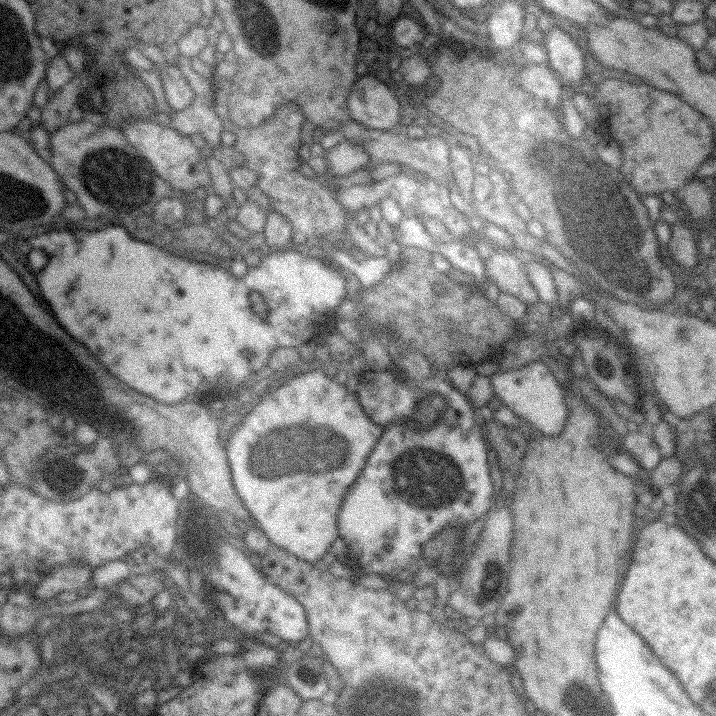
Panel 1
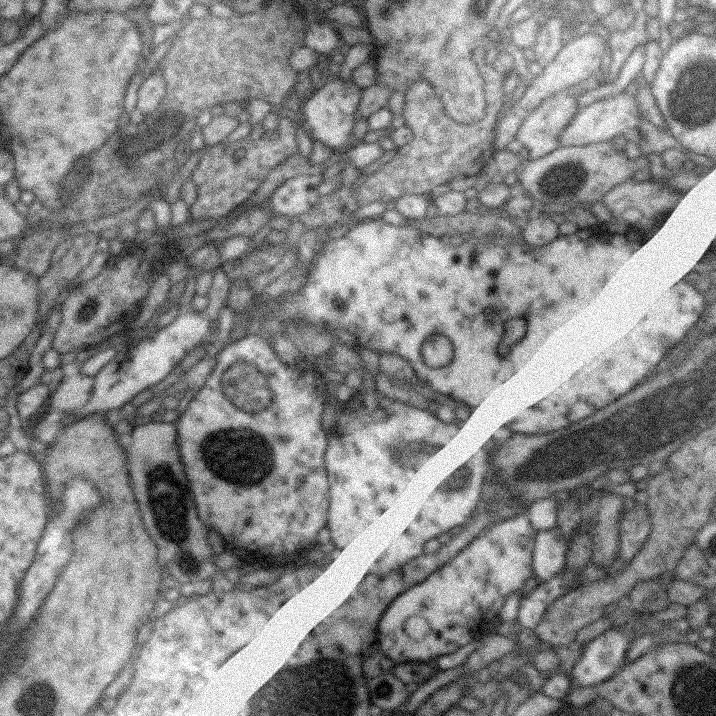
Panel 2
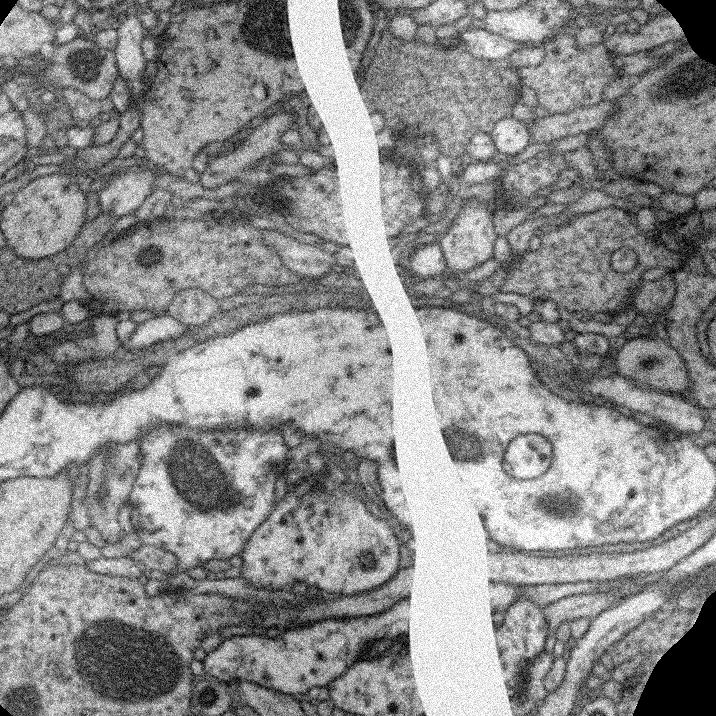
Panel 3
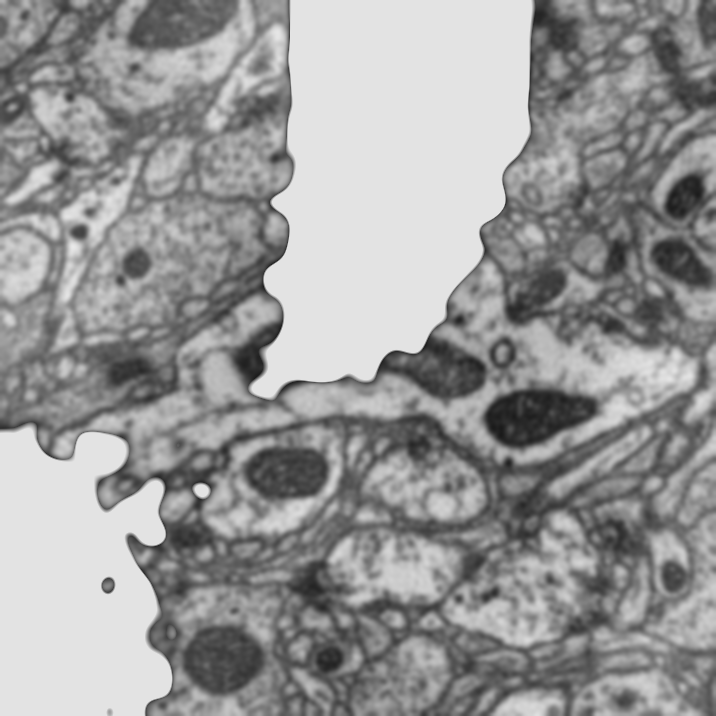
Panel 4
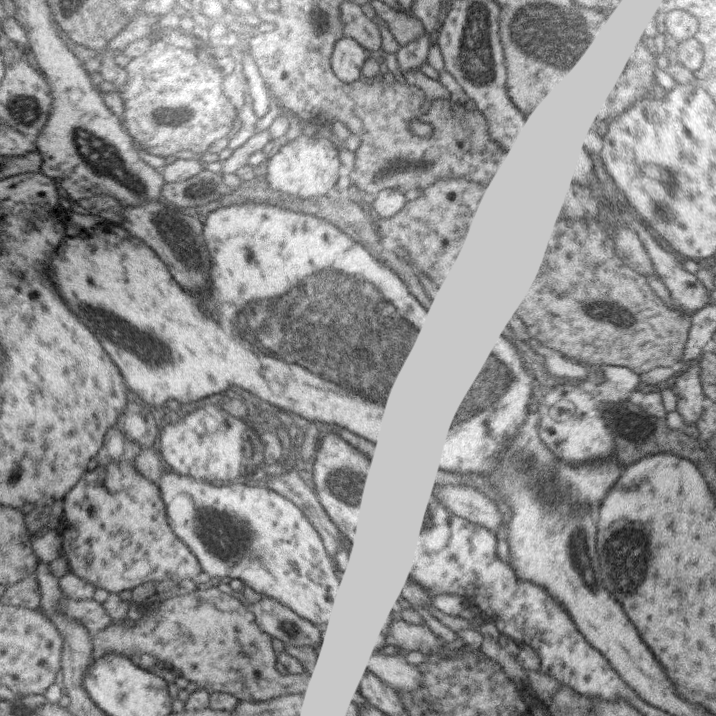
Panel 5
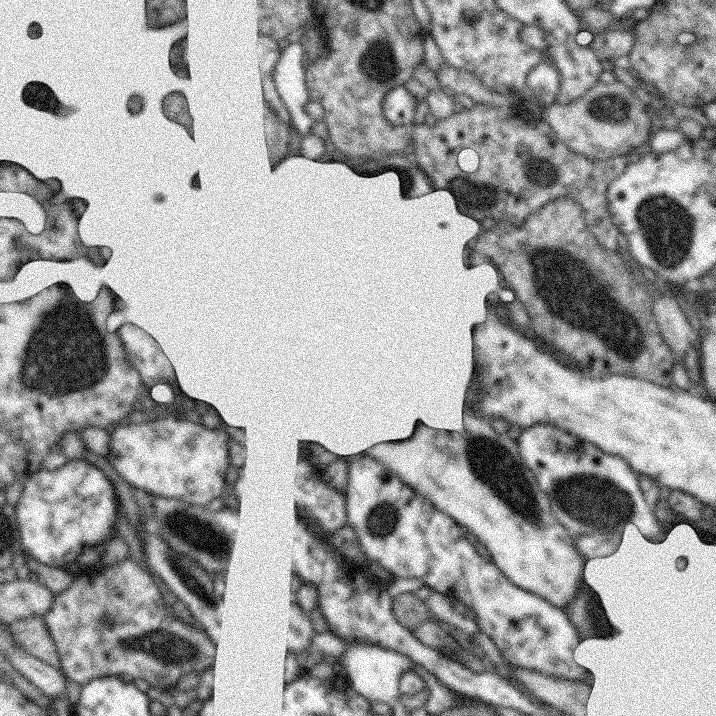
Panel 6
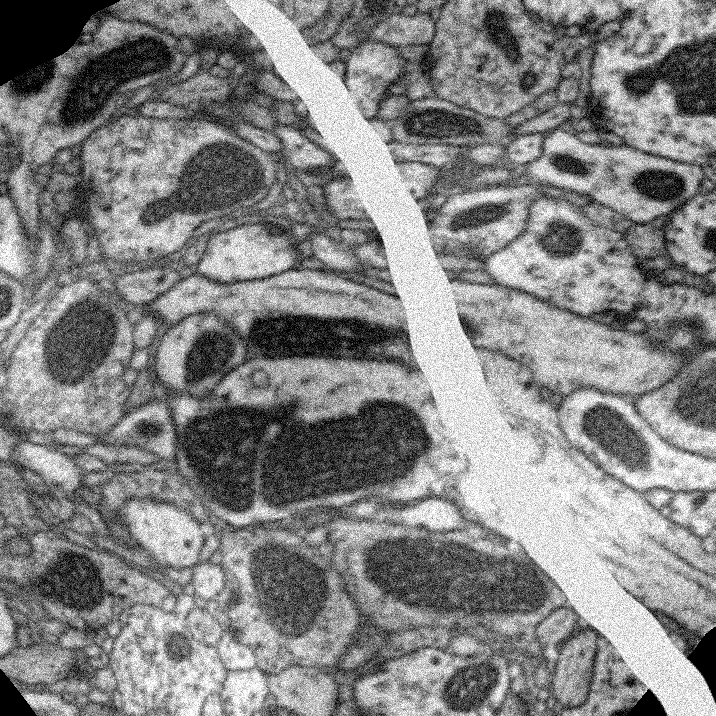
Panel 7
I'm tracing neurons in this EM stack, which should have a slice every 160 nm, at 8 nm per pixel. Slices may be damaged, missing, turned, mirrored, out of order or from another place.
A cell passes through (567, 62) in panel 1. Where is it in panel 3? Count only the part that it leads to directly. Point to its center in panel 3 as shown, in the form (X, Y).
(444, 11)

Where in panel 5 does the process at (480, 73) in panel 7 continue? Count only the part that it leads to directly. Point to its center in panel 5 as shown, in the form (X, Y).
(212, 637)

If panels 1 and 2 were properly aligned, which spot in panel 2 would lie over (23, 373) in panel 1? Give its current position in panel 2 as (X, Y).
(690, 418)

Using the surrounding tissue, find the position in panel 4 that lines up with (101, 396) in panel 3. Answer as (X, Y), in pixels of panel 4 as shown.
(139, 417)

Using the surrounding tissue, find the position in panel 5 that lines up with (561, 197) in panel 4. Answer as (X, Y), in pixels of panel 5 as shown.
(164, 134)

